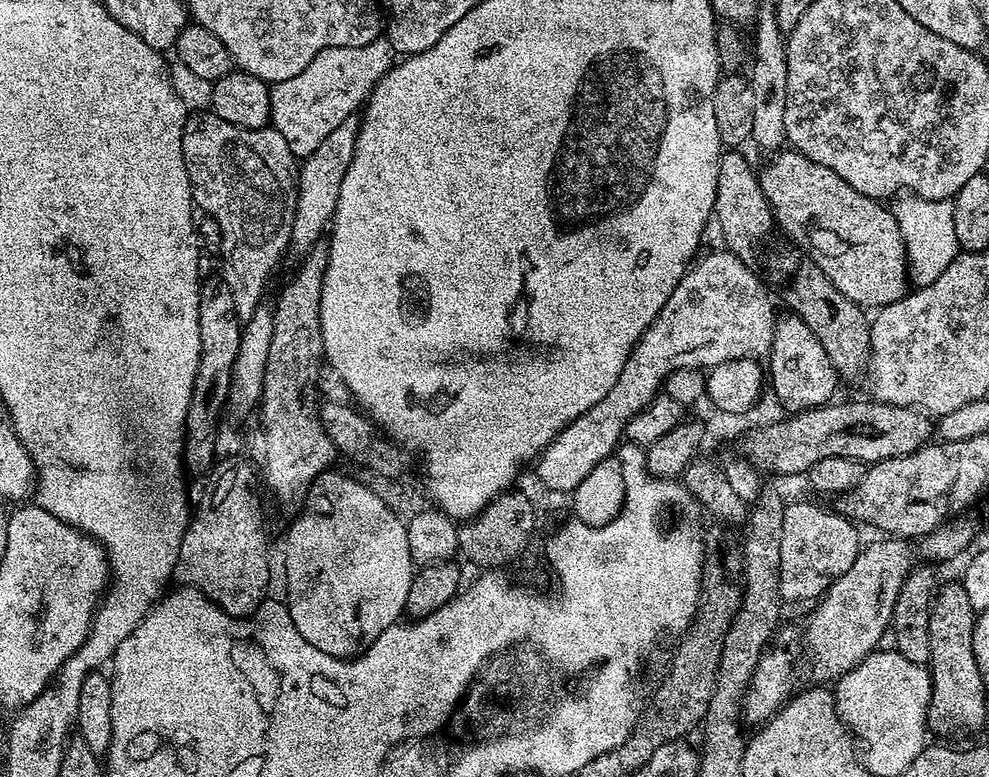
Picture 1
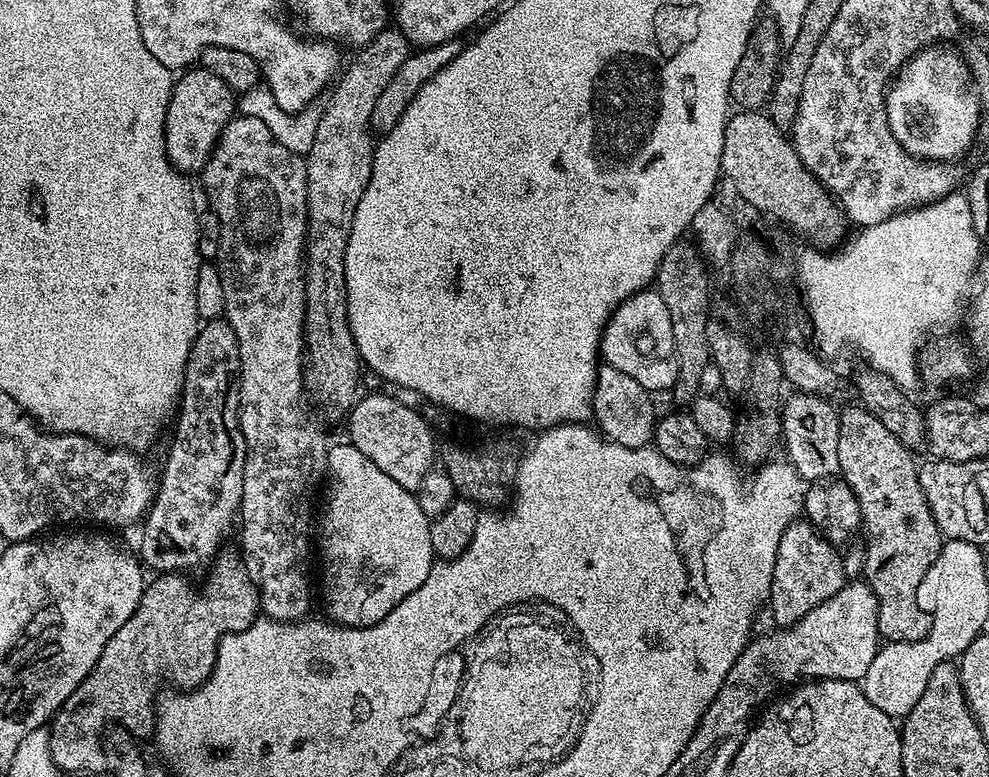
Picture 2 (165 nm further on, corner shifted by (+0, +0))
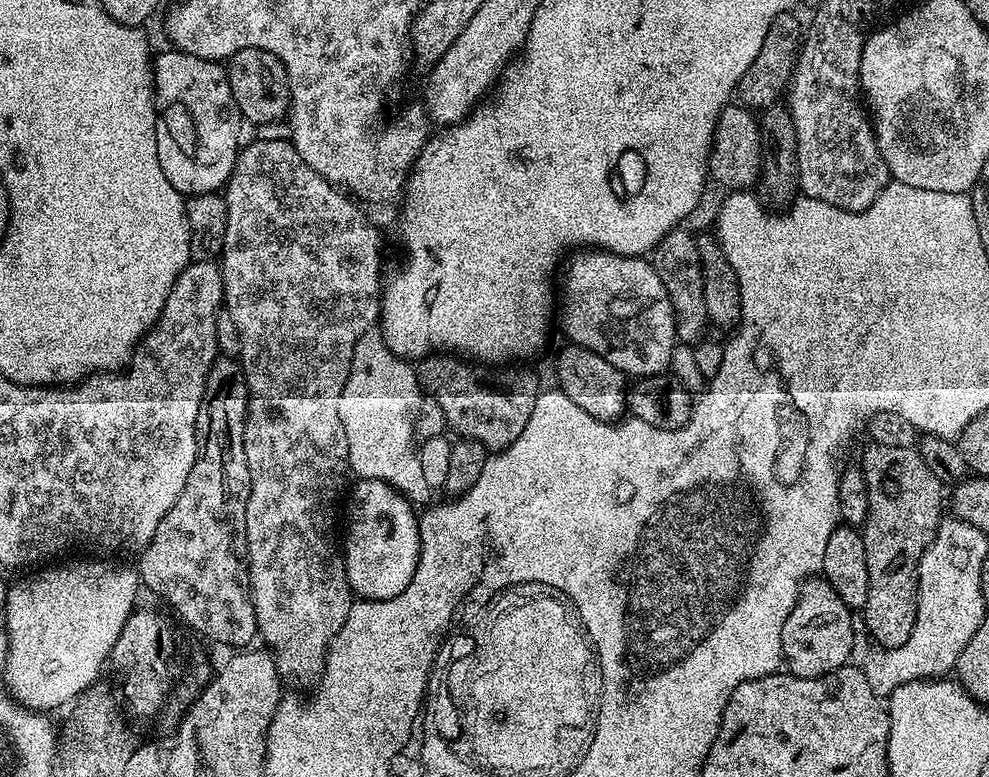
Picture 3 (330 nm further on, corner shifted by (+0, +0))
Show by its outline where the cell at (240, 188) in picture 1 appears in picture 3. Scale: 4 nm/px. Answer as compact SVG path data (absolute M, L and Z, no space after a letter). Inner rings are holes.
M253 139L253 144L245 143L236 153L234 170L222 195L226 202L226 242L224 251L218 257L220 273L224 279L223 307L233 319L238 330L240 353L238 363L244 370L244 381L248 387L248 417L244 420L244 453L250 474L250 498L246 502L246 542L248 543L248 573L252 583L252 601L256 615L256 631L259 639L265 640L267 647L276 658L276 668L281 681L296 688L311 689L324 673L324 659L332 647L332 639L342 630L346 614L354 599L352 587L348 584L344 557L338 551L338 528L336 532L336 499L340 491L349 483L348 443L346 430L342 430L342 418L338 418L338 398L350 374L350 362L354 358L354 346L362 334L373 331L380 319L380 236L376 228L364 217L364 212L355 199L349 198L341 189L323 180L298 154L298 150L287 139Z

